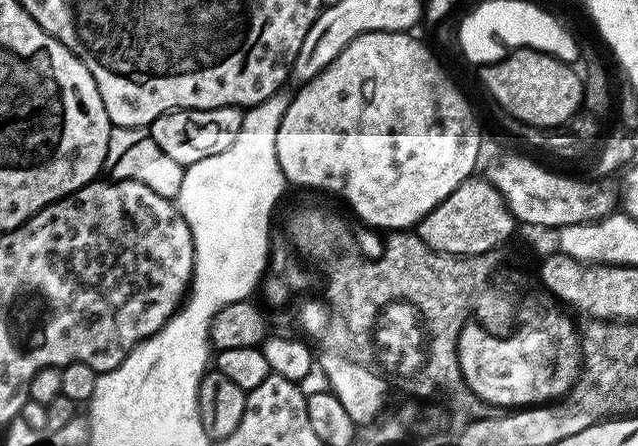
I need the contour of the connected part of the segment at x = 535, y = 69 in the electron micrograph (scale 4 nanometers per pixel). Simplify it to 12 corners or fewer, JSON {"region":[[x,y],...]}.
{"region":[[512,49],[480,65],[500,111],[562,126],[583,106],[580,71]]}

